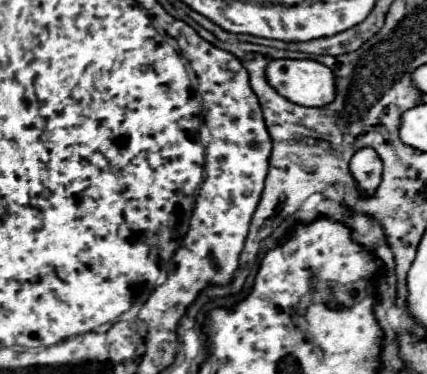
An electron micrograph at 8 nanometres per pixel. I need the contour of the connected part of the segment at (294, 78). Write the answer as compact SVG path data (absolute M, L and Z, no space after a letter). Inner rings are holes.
M270 60L266 80L298 106L326 106L334 100L334 74L316 60Z

